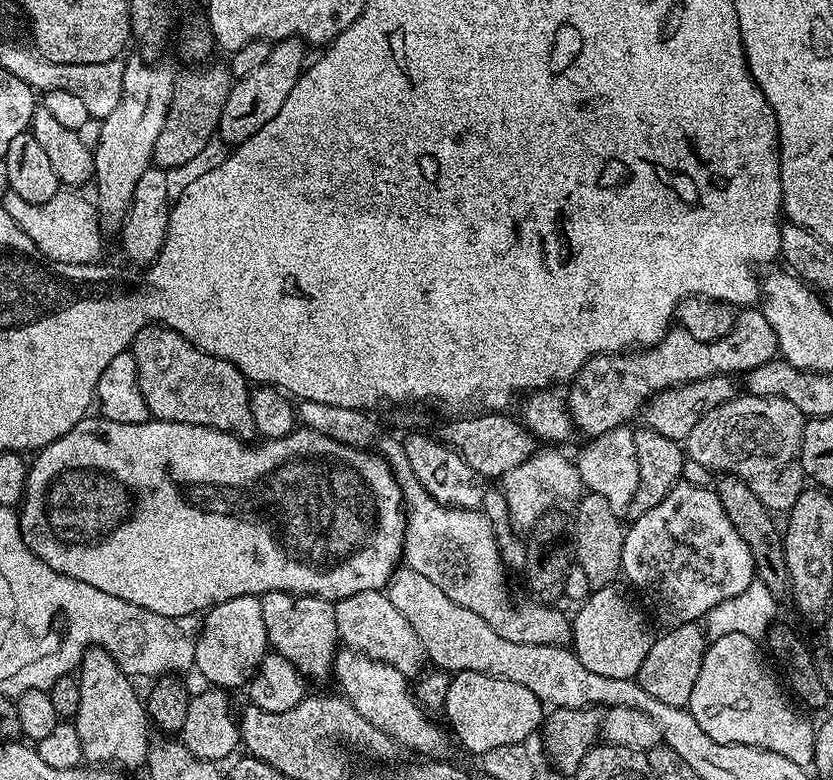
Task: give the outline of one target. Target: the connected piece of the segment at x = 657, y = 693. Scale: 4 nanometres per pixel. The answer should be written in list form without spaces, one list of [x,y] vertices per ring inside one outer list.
[[[696,622],[669,627],[661,636],[659,633],[650,646],[650,654],[646,654],[646,662],[640,667],[638,682],[642,690],[646,690],[650,698],[658,698],[658,702],[687,708],[694,682],[698,682],[698,670],[702,670],[705,647],[705,629]]]

